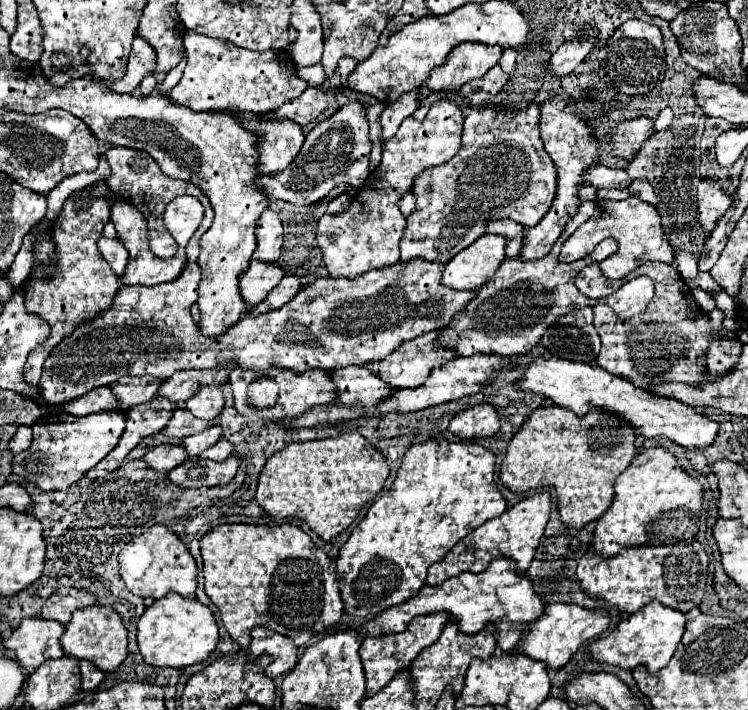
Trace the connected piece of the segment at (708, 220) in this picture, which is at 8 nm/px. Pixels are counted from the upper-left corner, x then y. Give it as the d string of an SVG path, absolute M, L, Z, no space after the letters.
M710 180L698 182L698 214L700 214L700 226L704 230L704 236L708 238L710 232L716 228L716 222L726 214L726 210L732 204L732 198L728 194L722 194L722 188Z

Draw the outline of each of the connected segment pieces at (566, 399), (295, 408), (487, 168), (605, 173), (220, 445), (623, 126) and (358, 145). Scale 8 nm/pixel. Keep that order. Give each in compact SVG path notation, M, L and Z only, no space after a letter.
M538 356L536 360L532 360L526 366L524 378L514 382L514 386L524 392L542 394L542 396L550 398L554 404L568 408L578 416L586 414L590 408L602 408L602 410L622 414L622 418L626 418L634 428L640 428L642 436L646 436L646 438L666 436L672 442L684 446L686 450L706 448L714 442L714 438L718 434L718 422L706 418L704 414L696 412L694 408L690 408L678 400L672 400L672 398L654 396L648 390L634 386L632 382L628 382L620 376L614 376L600 366L586 364L586 362L572 362L572 360L562 360L556 356L552 356L552 358Z
M270 368L268 374L276 380L276 384L280 386L280 392L278 392L278 400L274 406L266 406L266 408L258 408L258 406L252 406L248 400L246 400L246 394L244 392L244 386L242 390L236 390L236 396L234 396L234 406L236 410L242 414L242 416L248 416L252 420L272 420L272 422L278 422L280 418L296 418L298 414L306 412L310 406L316 406L316 404L334 404L336 402L336 394L334 394L334 384L330 382L328 378L328 372L324 370L310 370L306 374L294 374L290 370L276 370L276 368Z
M458 92L426 94L412 116L424 120L430 106L438 100L448 100L462 108L462 146L452 160L426 168L414 180L416 210L406 218L408 224L400 240L400 262L420 258L446 264L462 248L480 238L490 220L510 218L526 228L536 226L550 210L558 190L556 166L540 138L538 104L530 104L524 112L508 114L504 108L474 108Z
M592 166L582 174L582 178L594 188L626 188L630 182L626 170L614 170L606 166Z
M220 438L214 446L210 446L208 450L204 450L200 456L202 458L210 458L210 460L216 460L216 462L222 462L226 456L230 456L234 452L234 444L230 444L228 440Z
M630 118L622 120L606 138L612 154L624 160L632 160L634 154L642 148L642 142L652 134L654 122L650 118Z
M348 102L334 116L330 116L324 122L318 122L310 130L292 166L288 166L282 174L270 174L268 180L264 174L262 188L272 198L280 198L298 206L310 206L314 202L324 200L328 192L340 184L350 184L360 188L370 174L368 170L370 150L372 150L372 140L368 136L366 108L360 102Z

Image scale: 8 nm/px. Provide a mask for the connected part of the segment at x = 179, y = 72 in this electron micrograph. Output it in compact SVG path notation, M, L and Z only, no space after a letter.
M186 55L182 59L182 62L167 73L162 85L160 86L160 93L166 95L176 84L179 82L183 75L184 68L186 66Z

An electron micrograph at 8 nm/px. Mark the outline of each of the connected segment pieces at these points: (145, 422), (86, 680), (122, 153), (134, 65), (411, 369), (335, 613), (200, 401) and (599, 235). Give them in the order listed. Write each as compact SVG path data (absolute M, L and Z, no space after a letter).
M154 398L148 404L130 408L126 414L126 430L124 430L118 446L102 462L98 462L98 466L88 470L86 476L88 478L102 478L102 476L110 474L112 470L116 470L122 464L122 460L126 458L126 454L134 446L138 446L144 436L156 434L168 424L174 408L178 408L178 406L174 406L172 402L168 402L164 398Z
M80 660L80 674L82 674L82 688L84 690L94 690L102 682L102 678L104 678L104 672L98 670L88 660Z
M112 146L112 148L108 148L108 150L104 152L104 158L106 158L108 164L110 164L110 174L108 174L106 180L104 180L106 186L108 186L114 194L118 194L120 198L124 198L126 202L130 202L132 206L136 206L136 208L146 216L146 220L148 220L148 238L150 238L148 244L150 244L152 254L158 256L160 260L173 257L177 251L174 238L168 234L168 230L166 230L164 224L162 224L164 206L166 206L172 198L176 198L176 196L180 196L180 194L190 194L190 196L194 196L194 198L198 198L198 200L202 202L202 206L204 206L204 210L206 210L206 212L204 212L204 218L202 218L202 224L200 224L196 236L192 236L192 240L188 242L188 260L194 260L194 262L196 262L196 260L198 260L198 250L200 250L198 240L200 240L200 236L210 228L210 222L212 222L212 208L210 208L208 198L202 194L202 190L198 190L198 186L194 186L194 184L188 184L188 182L182 182L182 180L172 180L170 176L162 174L162 172L160 172L160 166L154 162L154 158L150 158L150 156L148 156L146 152L142 152L142 150Z
M140 36L134 38L134 46L132 46L132 52L130 52L130 60L128 60L128 70L124 74L124 78L120 80L104 80L104 84L114 90L114 92L120 92L120 94L130 94L138 84L140 80L148 74L148 72L154 72L154 64L156 64L156 54L154 54L154 48L146 44L146 40L142 40Z
M428 332L428 334L422 334L422 336L418 336L418 338L410 340L410 342L404 342L390 356L386 356L386 358L382 358L378 362L368 362L366 368L370 368L370 372L376 374L378 378L382 378L386 384L392 384L396 388L422 386L422 382L428 378L428 374L430 374L430 370L434 366L442 366L442 364L446 364L448 360L454 358L452 350L446 350L446 348L438 346L436 336L438 336L438 332Z
M220 524L202 536L200 548L206 594L218 608L228 634L244 650L250 646L250 630L254 626L266 626L270 630L276 630L278 634L290 636L296 646L308 646L320 632L334 626L342 616L344 604L340 600L336 564L296 524Z
M202 386L186 404L184 404L196 418L212 420L224 408L224 396L220 386Z
M626 198L626 200L596 200L596 208L590 220L586 220L562 246L560 260L574 262L576 258L584 258L594 250L594 246L604 240L614 238L618 242L618 250L600 262L600 270L610 280L622 280L626 274L636 270L646 262L672 262L674 250L664 240L662 224L656 208L640 198Z

